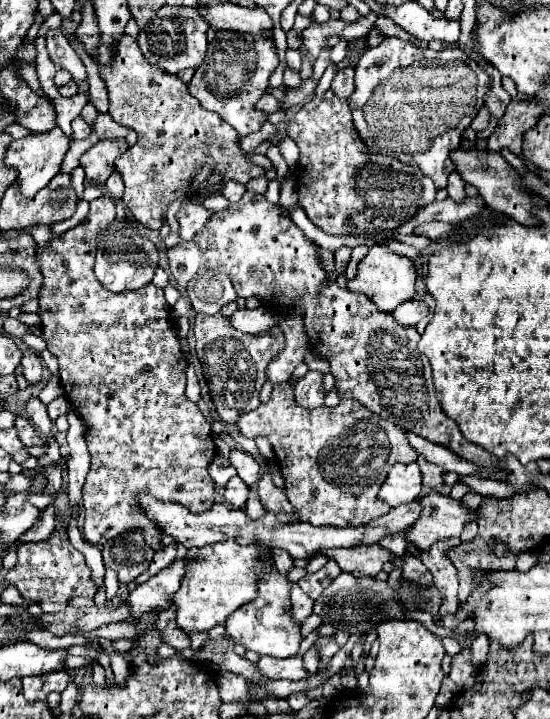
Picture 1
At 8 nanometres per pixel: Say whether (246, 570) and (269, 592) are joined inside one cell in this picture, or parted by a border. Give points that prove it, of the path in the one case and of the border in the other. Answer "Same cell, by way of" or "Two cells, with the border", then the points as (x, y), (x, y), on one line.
Two cells, with the border (225, 625), (228, 616), (231, 616), (240, 606), (256, 600), (259, 594), (260, 580), (275, 569)

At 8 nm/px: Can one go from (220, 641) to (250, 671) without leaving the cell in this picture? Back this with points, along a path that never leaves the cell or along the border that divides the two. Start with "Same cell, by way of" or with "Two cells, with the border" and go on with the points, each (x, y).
Same cell, by way of (229, 652)

